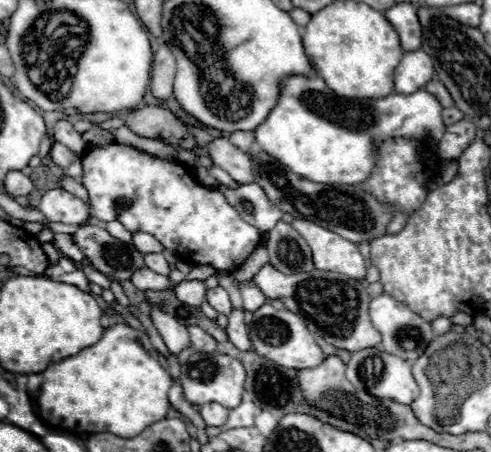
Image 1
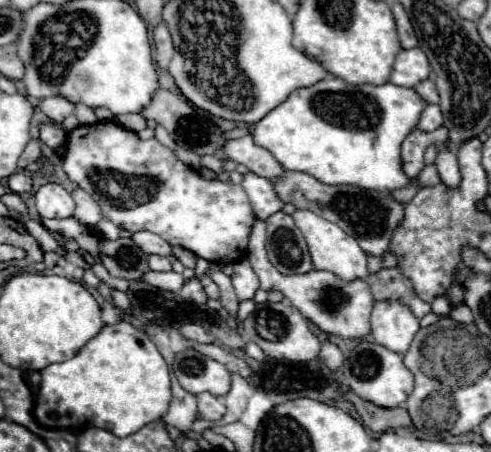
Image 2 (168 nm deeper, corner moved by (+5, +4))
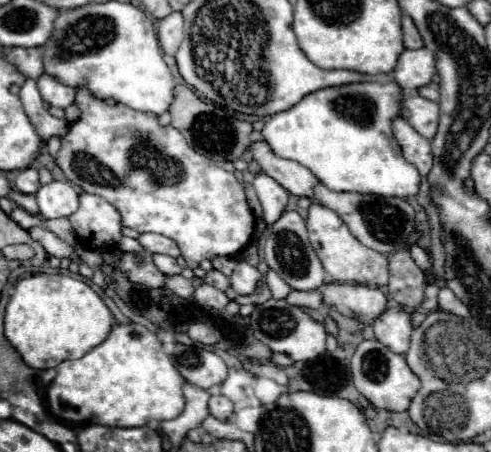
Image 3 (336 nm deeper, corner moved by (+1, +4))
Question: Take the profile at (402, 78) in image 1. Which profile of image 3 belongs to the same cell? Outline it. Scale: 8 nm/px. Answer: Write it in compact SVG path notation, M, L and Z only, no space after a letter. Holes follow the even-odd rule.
M405 49L395 65L395 81L403 91L415 91L431 83L435 75L435 55L429 49Z

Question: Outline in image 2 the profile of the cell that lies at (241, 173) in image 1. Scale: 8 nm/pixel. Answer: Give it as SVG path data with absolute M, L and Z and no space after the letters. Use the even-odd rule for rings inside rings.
M245 135L235 141L227 141L223 145L223 153L227 155L227 159L245 165L251 173L259 177L271 179L283 173L283 167L277 163L277 159L267 149L255 145L251 135Z

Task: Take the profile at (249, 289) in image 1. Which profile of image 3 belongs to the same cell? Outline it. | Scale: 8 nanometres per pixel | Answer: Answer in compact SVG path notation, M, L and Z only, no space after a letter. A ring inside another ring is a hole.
M237 261L231 273L231 287L237 291L237 295L255 293L259 281L261 281L261 273L253 265L249 265L247 261Z

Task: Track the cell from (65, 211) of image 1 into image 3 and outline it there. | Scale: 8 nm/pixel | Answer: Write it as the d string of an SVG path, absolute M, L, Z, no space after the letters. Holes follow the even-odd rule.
M51 181L43 185L35 197L43 219L69 217L79 207L79 193L67 181Z

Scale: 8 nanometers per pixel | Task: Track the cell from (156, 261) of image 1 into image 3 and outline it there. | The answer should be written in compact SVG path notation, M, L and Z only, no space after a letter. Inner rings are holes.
M153 255L153 259L155 259L155 265L159 267L159 271L161 273L165 273L165 275L181 275L181 267L179 267L179 263L177 263L177 259L173 259L173 257L167 257L167 255Z

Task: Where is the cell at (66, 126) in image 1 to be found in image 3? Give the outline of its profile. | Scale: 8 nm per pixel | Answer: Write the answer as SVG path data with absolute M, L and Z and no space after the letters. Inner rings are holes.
M43 73L39 79L37 79L37 87L39 87L39 93L41 97L53 105L53 107L69 107L73 101L75 101L75 89L69 87L69 85L63 85L59 83L59 79Z

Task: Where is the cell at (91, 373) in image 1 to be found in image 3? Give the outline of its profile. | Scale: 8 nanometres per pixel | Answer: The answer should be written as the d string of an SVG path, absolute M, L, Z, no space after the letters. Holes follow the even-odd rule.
M129 323L115 325L109 337L81 359L59 363L47 401L51 413L69 423L143 427L149 421L175 419L183 413L183 383L157 335L143 325Z

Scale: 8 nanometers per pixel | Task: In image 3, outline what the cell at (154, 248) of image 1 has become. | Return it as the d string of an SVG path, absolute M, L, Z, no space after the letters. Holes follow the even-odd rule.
M143 233L139 237L139 243L151 253L161 253L161 255L169 255L169 257L181 255L177 243L171 241L169 237L165 237L165 235L159 235L159 233Z

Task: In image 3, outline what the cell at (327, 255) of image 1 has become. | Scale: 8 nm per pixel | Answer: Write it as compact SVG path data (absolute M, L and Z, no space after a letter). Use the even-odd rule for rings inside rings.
M311 203L309 217L307 217L307 231L309 241L323 263L327 275L339 283L363 283L363 285L387 285L387 255L371 251L369 247L361 245L349 231L349 227L335 215L335 211Z

